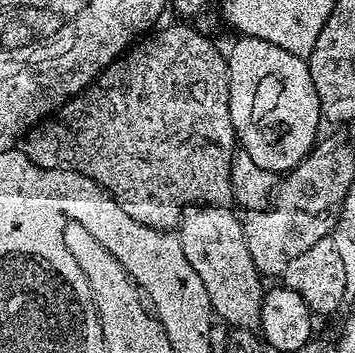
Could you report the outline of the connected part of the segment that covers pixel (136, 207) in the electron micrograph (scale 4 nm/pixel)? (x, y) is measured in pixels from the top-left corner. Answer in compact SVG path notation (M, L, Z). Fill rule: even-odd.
M177 23L181 24L169 24L166 28L158 27L156 30L150 31L144 38L138 39L124 55L114 60L112 64L107 65L97 75L97 79L87 85L78 96L71 97L56 112L39 121L34 128L30 128L23 137L23 148L26 153L42 152L43 155L50 156L53 159L50 161L68 168L71 172L78 172L87 178L91 178L103 191L109 193L110 198L119 202L119 206L123 206L123 211L131 214L131 218L135 218L135 222L156 230L176 229L180 225L183 213L190 206L200 204L225 206L233 200L231 162L238 143L237 136L233 133L231 106L229 105L229 61L224 51L220 52L203 33L196 32L189 25L192 23Z

